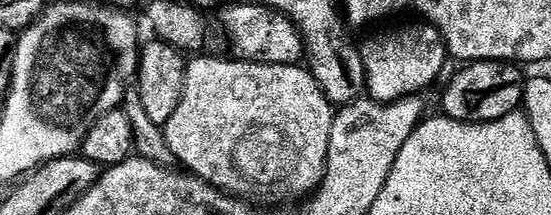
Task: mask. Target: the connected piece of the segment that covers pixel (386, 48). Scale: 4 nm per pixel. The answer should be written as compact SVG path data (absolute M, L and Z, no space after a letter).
M417 24L398 34L381 34L360 43L359 49L365 69L365 88L375 102L397 102L401 98L420 95L429 85L433 86L439 70L447 59L445 43L433 26Z

